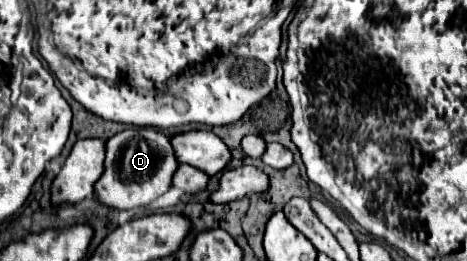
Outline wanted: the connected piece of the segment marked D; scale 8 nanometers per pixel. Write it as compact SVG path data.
M128 128L106 140L106 162L102 178L94 184L94 196L98 196L104 208L122 212L136 206L148 206L158 196L162 196L172 182L178 162L170 146L170 138L162 132Z

